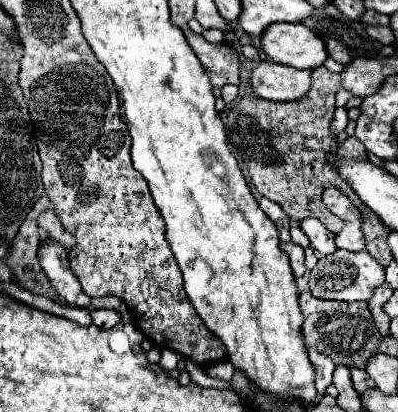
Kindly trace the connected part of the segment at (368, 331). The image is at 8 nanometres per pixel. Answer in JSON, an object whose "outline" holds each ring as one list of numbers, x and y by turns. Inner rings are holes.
{"outline":[[310,291,300,295,300,309,304,315,302,339,306,349,314,347,328,355,336,365,360,367,366,369,366,363,378,351,380,333,368,311,368,303,344,303,344,301,326,301,314,297],[358,351,358,353,356,353]]}

